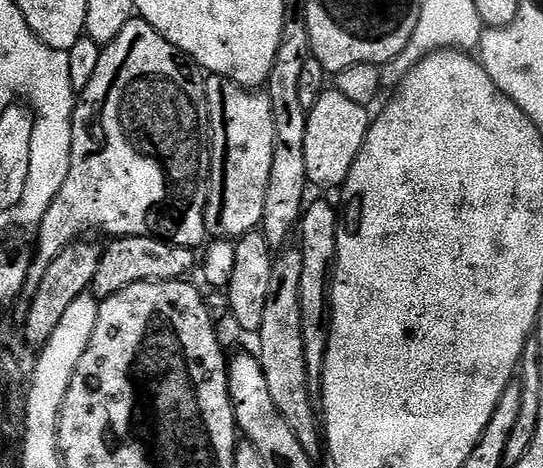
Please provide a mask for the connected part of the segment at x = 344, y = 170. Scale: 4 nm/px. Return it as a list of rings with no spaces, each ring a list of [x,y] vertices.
[[[335,88],[325,89],[318,104],[314,104],[314,108],[308,111],[306,176],[313,187],[321,186],[324,190],[332,190],[335,186],[336,189],[343,187],[368,135],[370,125],[368,113],[365,107],[346,100],[346,96],[342,96],[342,92],[338,92]]]

